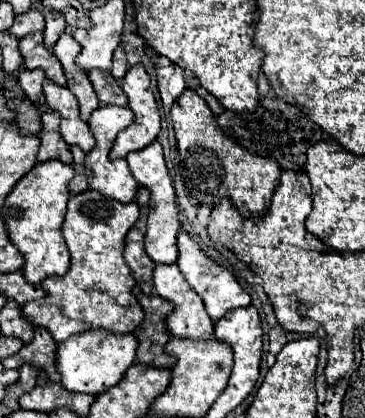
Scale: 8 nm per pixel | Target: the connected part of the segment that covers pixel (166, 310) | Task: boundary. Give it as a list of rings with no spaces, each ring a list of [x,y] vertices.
[[[136,289],[134,295],[140,301],[144,315],[146,315],[142,325],[138,325],[134,331],[140,343],[136,361],[144,365],[172,369],[172,365],[176,363],[176,357],[170,357],[164,351],[164,345],[170,339],[170,331],[166,329],[166,317],[174,309],[172,303],[164,301],[160,295],[144,295],[140,289]]]

